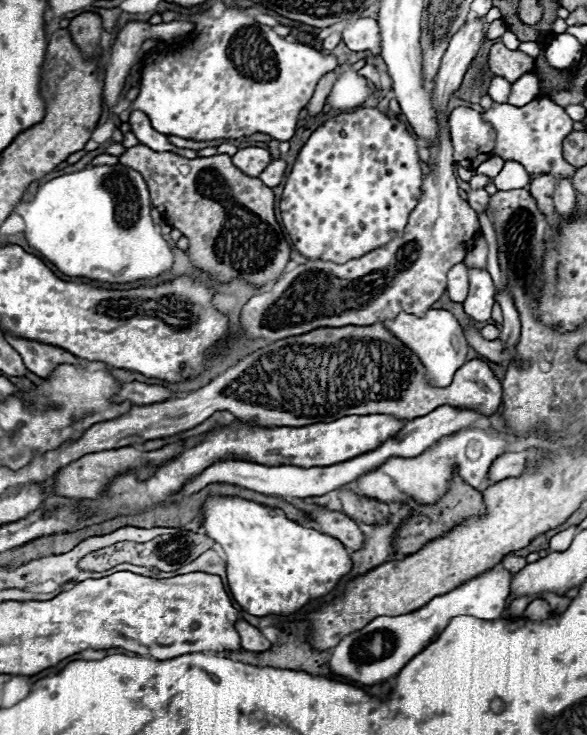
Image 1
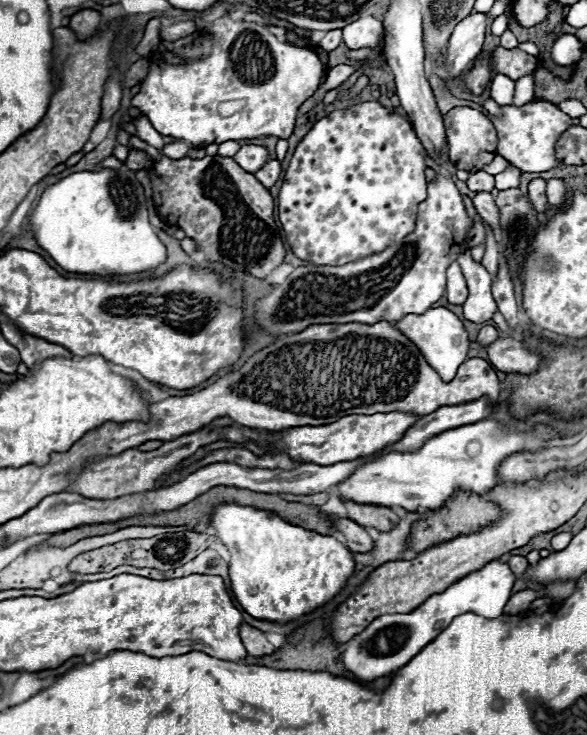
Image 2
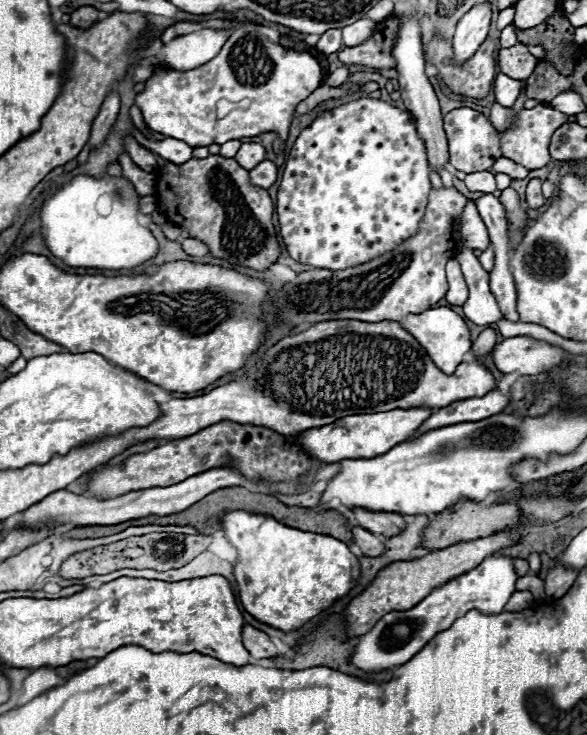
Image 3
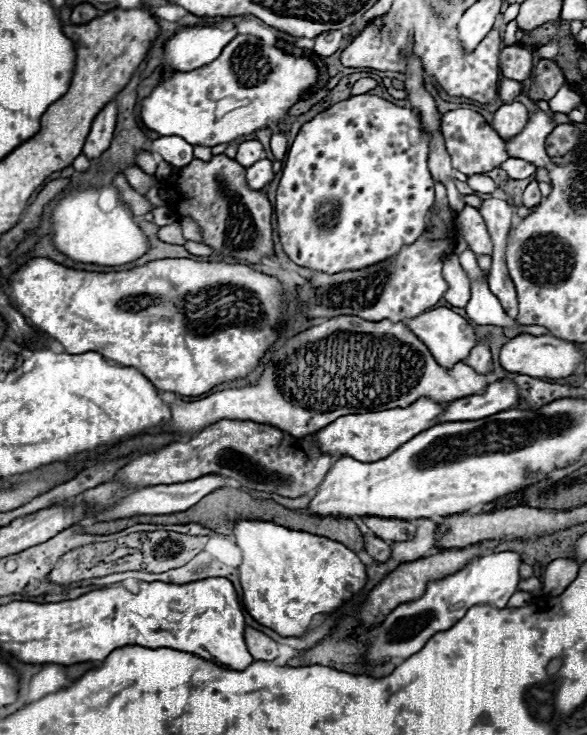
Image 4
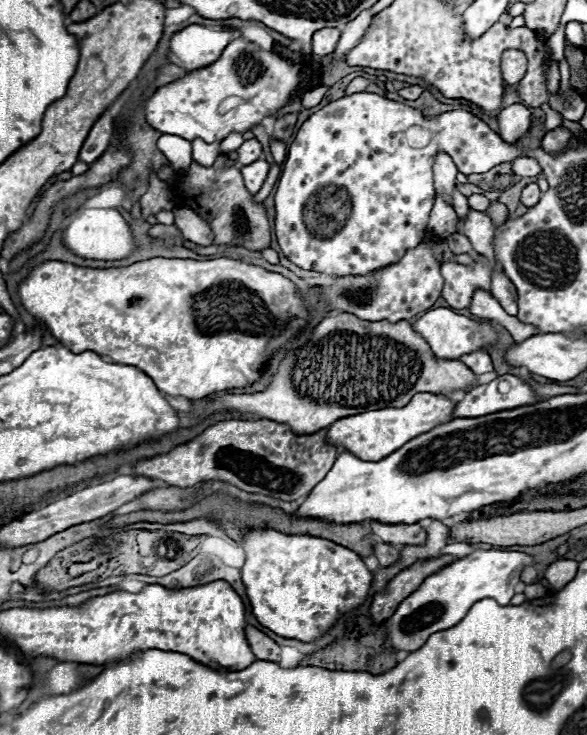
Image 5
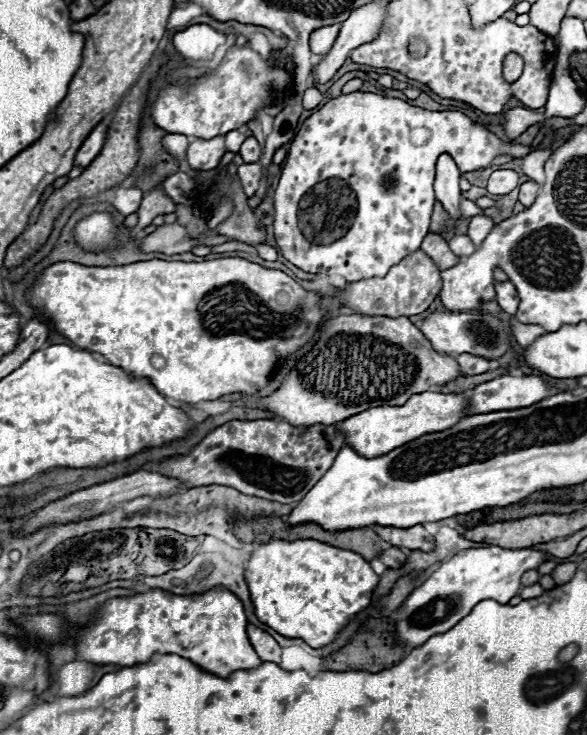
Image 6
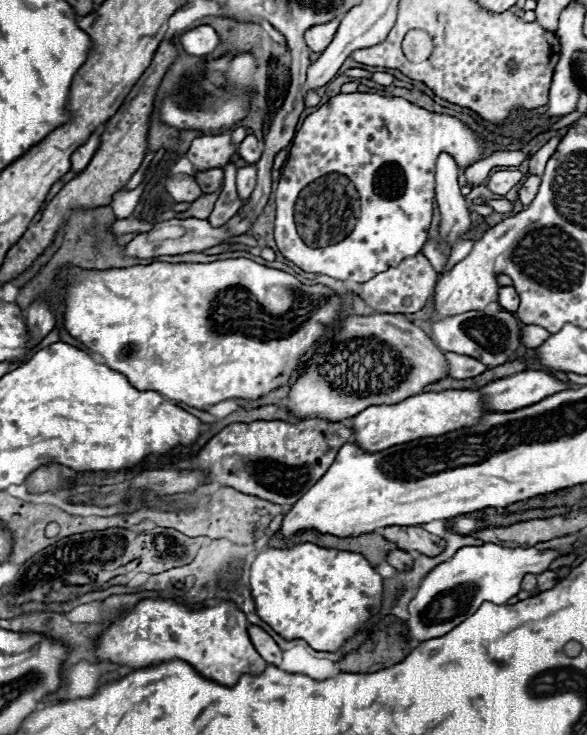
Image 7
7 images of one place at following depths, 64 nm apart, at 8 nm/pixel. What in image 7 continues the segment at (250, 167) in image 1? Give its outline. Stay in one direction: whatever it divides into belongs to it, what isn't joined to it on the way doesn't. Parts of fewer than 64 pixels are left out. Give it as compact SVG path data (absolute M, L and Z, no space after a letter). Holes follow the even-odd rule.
M246 136L244 142L240 144L238 154L240 154L240 158L244 158L248 164L254 164L254 162L258 162L258 158L262 156L262 144L260 144L254 136Z

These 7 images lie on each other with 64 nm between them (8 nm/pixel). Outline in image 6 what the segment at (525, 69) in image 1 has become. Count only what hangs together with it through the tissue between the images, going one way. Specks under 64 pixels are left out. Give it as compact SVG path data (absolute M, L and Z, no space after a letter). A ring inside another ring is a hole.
M510 52L510 54L504 58L504 78L506 78L508 82L516 82L516 80L520 78L522 70L524 70L524 60L522 60L518 54Z

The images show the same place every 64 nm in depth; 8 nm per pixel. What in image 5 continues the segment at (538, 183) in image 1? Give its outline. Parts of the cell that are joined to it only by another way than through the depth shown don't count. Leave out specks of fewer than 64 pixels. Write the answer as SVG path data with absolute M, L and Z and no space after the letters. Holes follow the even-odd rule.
M528 184L528 186L522 190L520 202L522 202L524 206L532 208L538 200L540 200L540 190L538 190L538 184Z

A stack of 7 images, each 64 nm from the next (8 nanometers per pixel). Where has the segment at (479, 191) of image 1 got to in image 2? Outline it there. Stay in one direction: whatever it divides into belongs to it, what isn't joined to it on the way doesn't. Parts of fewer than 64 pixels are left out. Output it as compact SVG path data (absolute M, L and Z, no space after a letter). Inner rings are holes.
M476 192L476 196L472 198L472 204L474 204L476 212L490 224L494 234L498 234L500 224L498 224L498 208L494 204L494 196L490 192Z

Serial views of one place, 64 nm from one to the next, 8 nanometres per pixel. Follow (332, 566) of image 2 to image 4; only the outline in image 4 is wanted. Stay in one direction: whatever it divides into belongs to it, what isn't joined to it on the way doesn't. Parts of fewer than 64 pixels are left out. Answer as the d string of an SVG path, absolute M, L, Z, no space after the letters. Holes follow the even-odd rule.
M238 518L234 522L232 536L242 548L242 564L238 566L238 576L244 590L244 606L256 622L276 630L282 636L302 636L308 630L312 616L330 614L346 600L356 596L366 584L364 564L360 562L360 558L342 542L330 540L326 536L290 530L274 522L246 518Z

